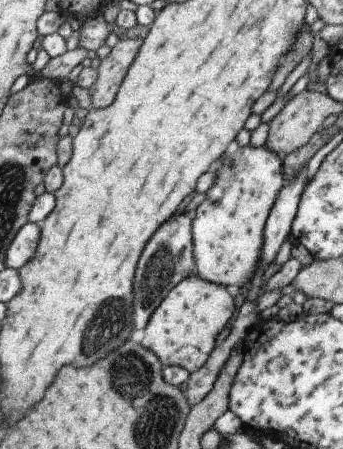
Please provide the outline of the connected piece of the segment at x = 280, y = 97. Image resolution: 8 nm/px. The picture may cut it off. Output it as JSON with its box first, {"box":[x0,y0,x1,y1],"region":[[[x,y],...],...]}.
{"box":[260,50,310,124],"region":[[[310,50],[300,62],[287,75],[282,85],[276,91],[273,102],[260,114],[260,122],[268,124],[284,107],[285,103],[292,99],[300,91],[306,89],[309,81],[307,66],[310,64]]]}

